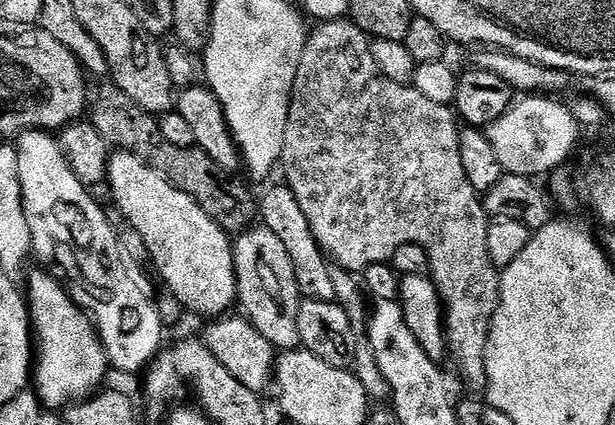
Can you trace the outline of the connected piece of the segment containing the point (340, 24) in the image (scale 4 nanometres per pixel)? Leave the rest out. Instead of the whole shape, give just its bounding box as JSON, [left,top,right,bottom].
[280,17,502,389]

